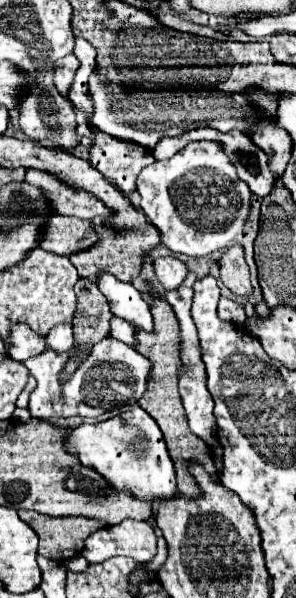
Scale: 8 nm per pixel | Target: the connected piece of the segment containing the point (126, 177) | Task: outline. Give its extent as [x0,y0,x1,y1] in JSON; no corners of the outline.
[90,128,154,194]

